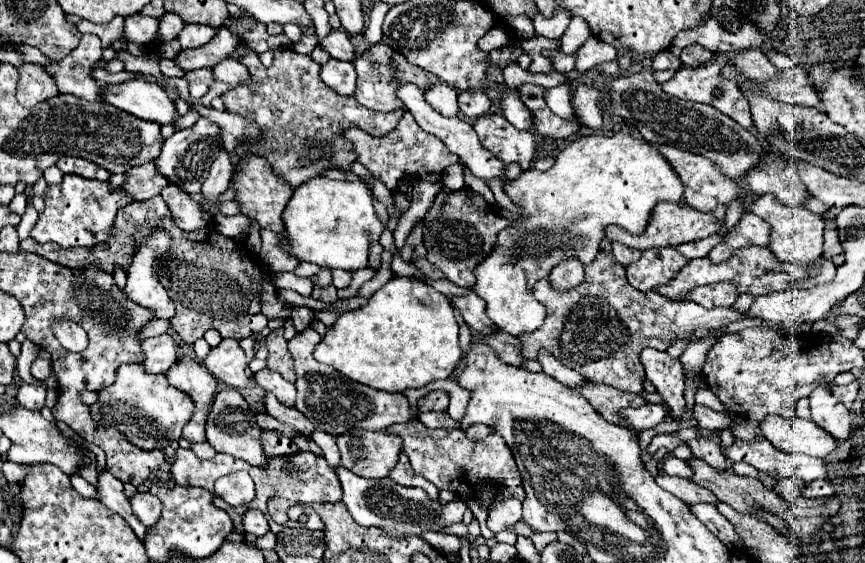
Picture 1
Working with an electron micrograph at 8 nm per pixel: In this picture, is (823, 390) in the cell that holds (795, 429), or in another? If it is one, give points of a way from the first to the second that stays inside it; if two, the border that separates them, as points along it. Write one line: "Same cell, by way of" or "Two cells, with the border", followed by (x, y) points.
Two cells, with the border (811, 419), (812, 422), (815, 422), (822, 430), (828, 432), (839, 443)

